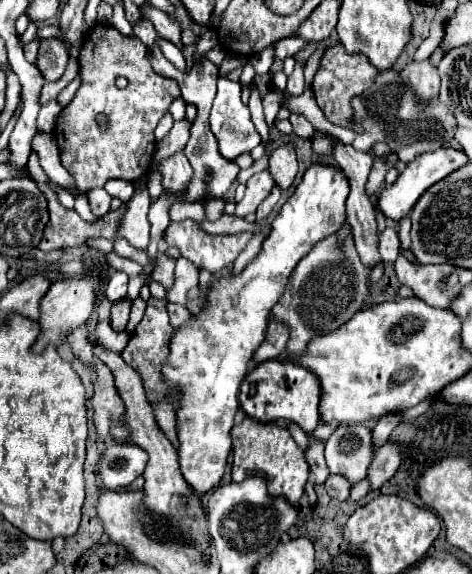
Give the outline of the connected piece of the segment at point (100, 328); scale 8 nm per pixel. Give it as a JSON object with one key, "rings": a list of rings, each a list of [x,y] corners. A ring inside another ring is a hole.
{"rings":[[[99,321],[93,335],[105,351],[111,351],[111,353],[117,353],[117,355],[121,355],[121,351],[125,349],[125,345],[129,341],[129,333],[115,331],[109,321]]]}

